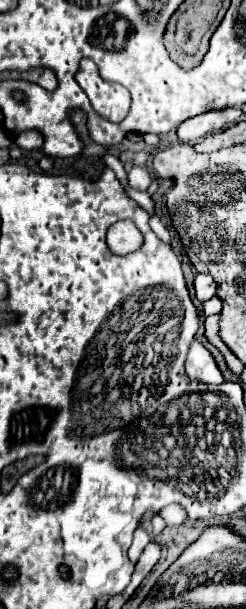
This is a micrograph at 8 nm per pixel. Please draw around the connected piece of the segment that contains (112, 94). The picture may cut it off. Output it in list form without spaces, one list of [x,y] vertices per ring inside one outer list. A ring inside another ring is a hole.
[[[82,60],[78,80],[96,112],[112,114],[112,122],[120,122],[126,118],[130,108],[130,92],[120,84],[100,78],[98,68],[92,60]]]

